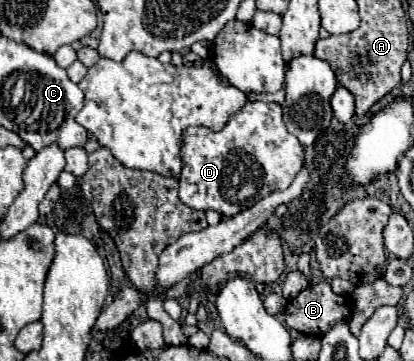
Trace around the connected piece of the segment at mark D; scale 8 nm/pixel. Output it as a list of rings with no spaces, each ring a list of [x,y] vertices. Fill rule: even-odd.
[[[246,102],[238,112],[230,114],[220,132],[206,126],[188,126],[180,138],[180,200],[194,210],[214,210],[226,218],[252,208],[258,200],[266,198],[274,190],[286,190],[294,176],[302,170],[304,148],[296,136],[286,130],[282,120],[282,108],[274,102]]]

